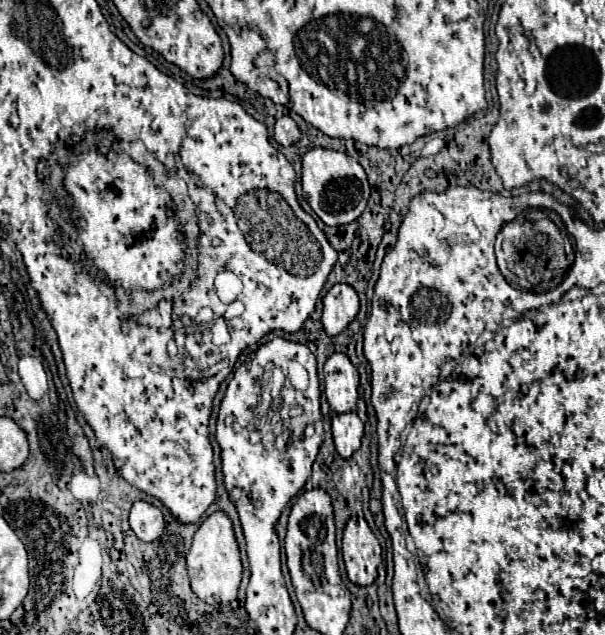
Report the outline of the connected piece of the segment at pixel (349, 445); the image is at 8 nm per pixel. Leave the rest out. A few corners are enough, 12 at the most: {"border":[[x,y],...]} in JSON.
{"border":[[340,413],[332,417],[336,451],[348,459],[360,449],[364,423]]}

